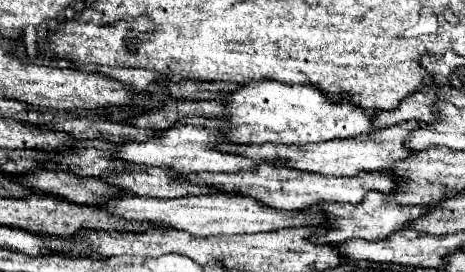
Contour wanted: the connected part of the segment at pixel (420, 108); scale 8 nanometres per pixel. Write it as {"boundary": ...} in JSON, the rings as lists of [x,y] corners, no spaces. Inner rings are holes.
{"boundary":[[[432,86],[422,88],[408,98],[404,98],[394,110],[388,112],[374,112],[372,122],[376,122],[376,128],[394,126],[406,120],[418,120],[418,122],[434,122],[436,116],[432,114],[430,106],[434,104],[434,90]]]}

